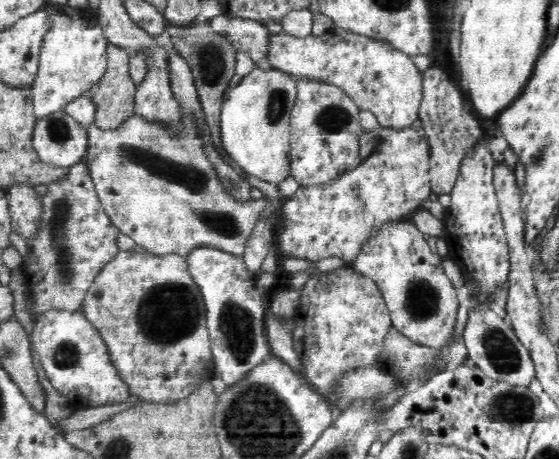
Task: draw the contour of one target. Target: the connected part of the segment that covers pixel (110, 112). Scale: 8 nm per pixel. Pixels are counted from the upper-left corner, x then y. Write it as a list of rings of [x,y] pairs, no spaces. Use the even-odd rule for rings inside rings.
[[[109,43],[107,53],[108,68],[106,68],[105,76],[87,92],[90,95],[90,99],[94,100],[94,103],[97,104],[97,117],[94,118],[93,125],[101,132],[118,128],[132,114],[135,114],[134,102],[137,85],[132,81],[129,73],[130,51],[117,47],[114,43]]]

